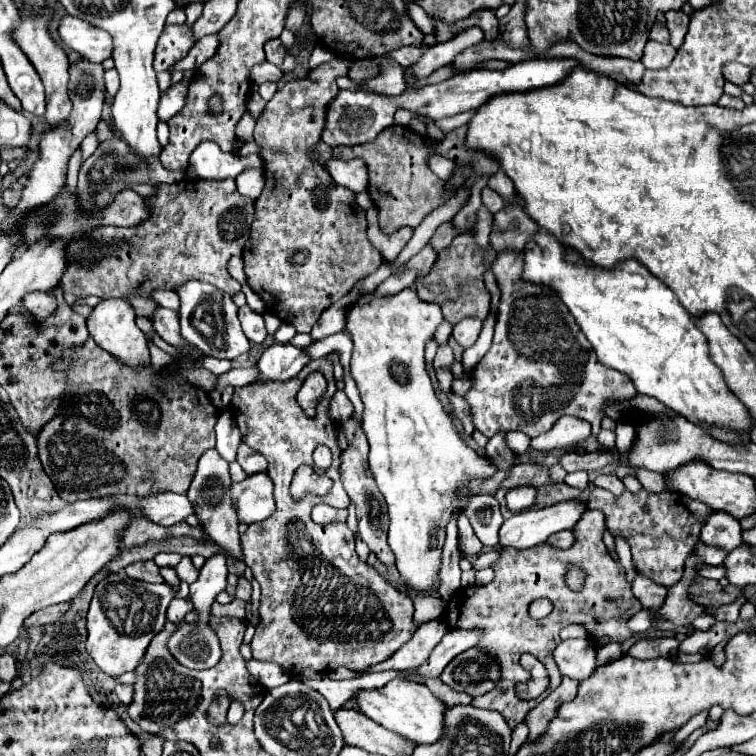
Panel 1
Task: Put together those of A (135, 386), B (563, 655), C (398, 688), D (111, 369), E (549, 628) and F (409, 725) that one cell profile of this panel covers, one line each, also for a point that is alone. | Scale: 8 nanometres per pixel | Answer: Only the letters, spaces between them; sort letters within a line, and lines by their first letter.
A D
B
C F
E

